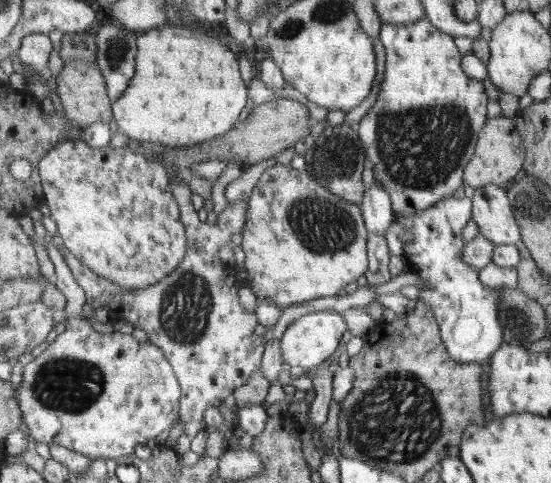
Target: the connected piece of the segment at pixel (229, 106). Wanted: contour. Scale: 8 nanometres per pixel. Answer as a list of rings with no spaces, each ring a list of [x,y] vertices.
[[[202,25],[188,26],[169,26],[153,27],[151,30],[142,32],[138,36],[138,58],[136,63],[136,74],[131,80],[130,86],[126,89],[126,92],[112,102],[112,110],[114,111],[114,120],[116,125],[131,139],[138,141],[154,141],[163,144],[170,148],[172,145],[195,145],[195,143],[203,143],[213,137],[219,137],[219,135],[225,135],[227,131],[233,129],[239,121],[239,115],[241,111],[247,107],[247,85],[241,77],[241,71],[239,71],[239,57],[238,52],[234,44],[228,39],[219,39],[217,35],[210,37],[205,34],[205,30]]]

